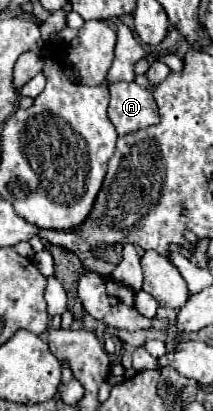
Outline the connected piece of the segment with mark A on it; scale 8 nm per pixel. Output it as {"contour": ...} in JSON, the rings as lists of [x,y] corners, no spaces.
{"contour":[[[134,81],[120,82],[119,86],[111,85],[108,117],[114,123],[118,135],[128,135],[142,127],[156,125],[158,111],[152,91]]]}

